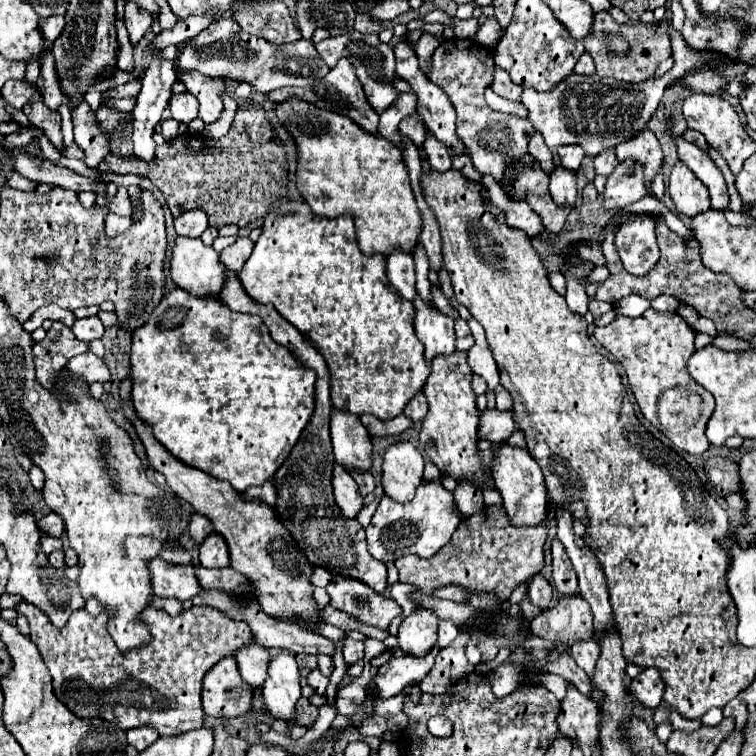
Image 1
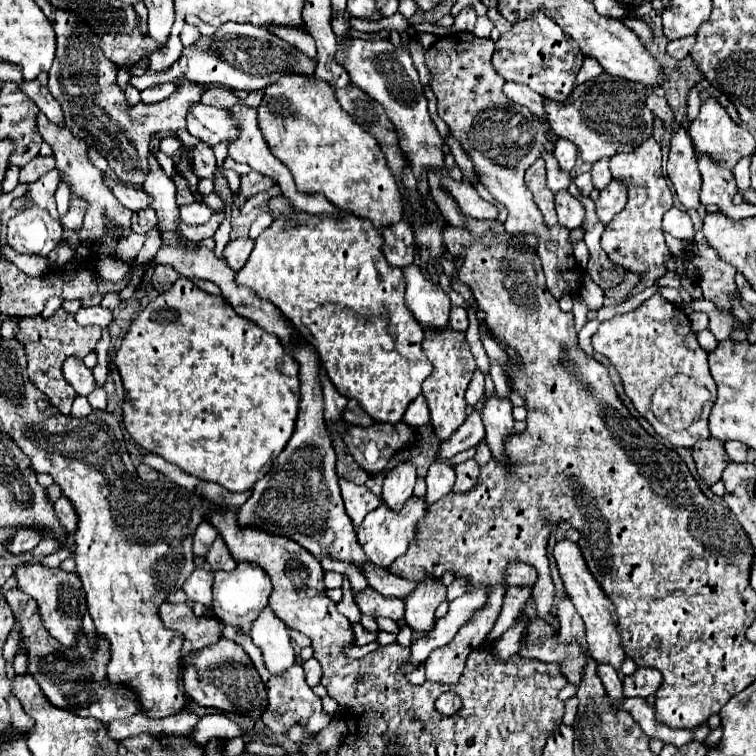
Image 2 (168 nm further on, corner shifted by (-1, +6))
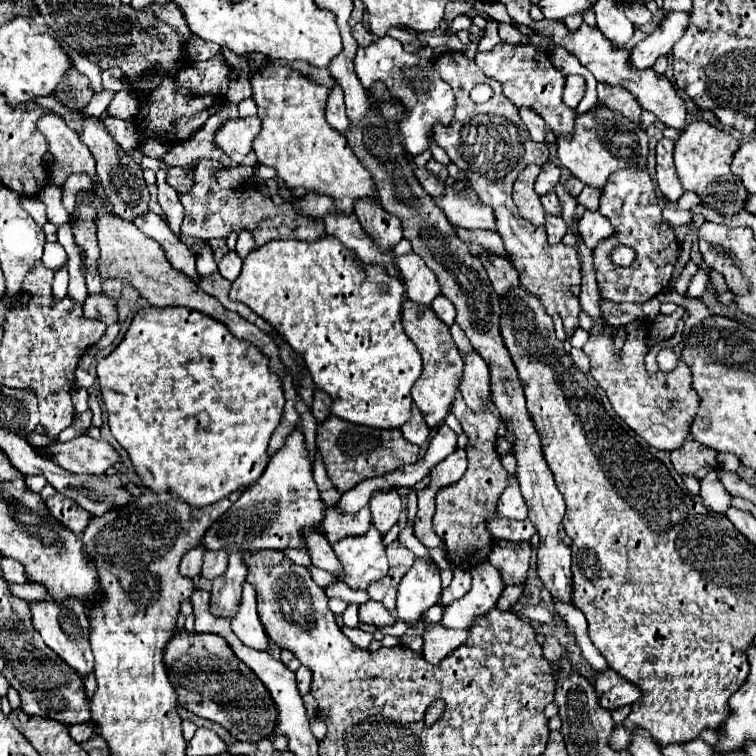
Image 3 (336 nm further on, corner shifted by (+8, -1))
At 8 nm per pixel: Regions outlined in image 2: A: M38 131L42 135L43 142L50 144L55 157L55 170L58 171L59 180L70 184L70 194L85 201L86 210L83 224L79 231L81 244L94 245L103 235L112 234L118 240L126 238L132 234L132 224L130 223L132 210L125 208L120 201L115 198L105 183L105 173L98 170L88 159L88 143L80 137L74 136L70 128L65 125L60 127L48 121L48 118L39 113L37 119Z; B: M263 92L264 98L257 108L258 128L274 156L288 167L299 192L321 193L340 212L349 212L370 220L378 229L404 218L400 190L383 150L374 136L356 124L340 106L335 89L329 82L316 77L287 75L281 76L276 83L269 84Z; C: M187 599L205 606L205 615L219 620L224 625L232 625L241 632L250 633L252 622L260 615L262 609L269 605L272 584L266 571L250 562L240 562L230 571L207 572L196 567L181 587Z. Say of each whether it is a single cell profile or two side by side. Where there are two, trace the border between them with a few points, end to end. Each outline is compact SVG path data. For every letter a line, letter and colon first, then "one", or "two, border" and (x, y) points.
A: one
B: one
C: two, border (214, 572), (210, 608), (216, 619)

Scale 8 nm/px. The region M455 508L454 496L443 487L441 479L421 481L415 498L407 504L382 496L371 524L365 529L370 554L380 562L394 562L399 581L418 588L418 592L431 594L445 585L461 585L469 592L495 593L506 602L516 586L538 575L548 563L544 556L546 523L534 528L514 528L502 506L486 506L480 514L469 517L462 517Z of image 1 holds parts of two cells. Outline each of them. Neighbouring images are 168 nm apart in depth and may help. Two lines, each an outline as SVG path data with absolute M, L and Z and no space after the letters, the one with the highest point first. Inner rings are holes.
M441 479L421 481L415 498L407 504L401 504L386 495L382 496L371 524L365 529L370 554L383 563L395 562L408 555L432 558L451 540L462 521L462 514L455 512L455 508L454 496L443 487Z
M486 506L478 515L462 517L451 540L432 558L408 555L395 560L398 579L422 593L431 594L445 585L461 585L469 592L495 593L502 601L508 602L516 586L538 575L548 563L544 556L546 526L544 523L534 528L514 528L502 506Z

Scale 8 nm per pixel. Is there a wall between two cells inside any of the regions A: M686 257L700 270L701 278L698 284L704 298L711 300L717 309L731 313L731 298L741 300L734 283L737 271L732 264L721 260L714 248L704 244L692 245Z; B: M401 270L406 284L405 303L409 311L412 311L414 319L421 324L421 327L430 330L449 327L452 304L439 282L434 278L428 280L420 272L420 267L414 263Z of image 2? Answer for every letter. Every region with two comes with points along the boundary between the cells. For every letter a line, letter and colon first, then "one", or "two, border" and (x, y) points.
A: one
B: one

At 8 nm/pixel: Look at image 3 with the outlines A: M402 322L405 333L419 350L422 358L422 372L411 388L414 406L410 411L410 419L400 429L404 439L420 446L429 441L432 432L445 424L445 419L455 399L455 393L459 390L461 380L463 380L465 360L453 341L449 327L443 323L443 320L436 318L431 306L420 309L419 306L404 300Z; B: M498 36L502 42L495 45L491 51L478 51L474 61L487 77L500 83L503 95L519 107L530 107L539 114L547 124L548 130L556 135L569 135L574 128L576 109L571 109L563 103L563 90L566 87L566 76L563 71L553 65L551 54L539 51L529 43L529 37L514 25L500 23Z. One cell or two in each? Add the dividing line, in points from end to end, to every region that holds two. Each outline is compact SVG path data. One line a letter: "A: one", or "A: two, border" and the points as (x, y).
A: two, border (414, 406), (422, 418), (432, 431)
B: two, border (502, 42), (512, 42), (514, 44), (519, 42), (528, 43)

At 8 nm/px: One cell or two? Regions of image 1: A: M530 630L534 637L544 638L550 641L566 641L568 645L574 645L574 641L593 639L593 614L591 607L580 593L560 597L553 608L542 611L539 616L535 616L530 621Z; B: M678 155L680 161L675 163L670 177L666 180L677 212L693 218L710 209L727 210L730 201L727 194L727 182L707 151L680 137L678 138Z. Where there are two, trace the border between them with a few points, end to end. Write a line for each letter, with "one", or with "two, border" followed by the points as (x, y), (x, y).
A: one
B: two, border (680, 161), (686, 165), (707, 189), (711, 208)

